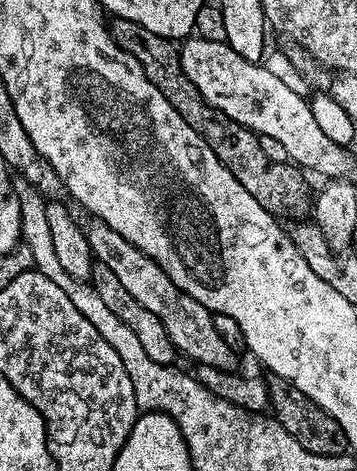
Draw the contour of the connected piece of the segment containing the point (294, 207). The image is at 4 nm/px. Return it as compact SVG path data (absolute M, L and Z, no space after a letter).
M113 17L110 29L118 48L122 48L127 54L134 56L138 64L142 64L146 80L150 80L150 84L154 84L154 88L158 88L158 92L162 92L162 96L170 100L174 112L178 112L178 116L182 116L182 120L186 120L186 124L190 124L190 128L194 128L194 132L198 132L198 136L202 136L202 140L210 144L214 156L218 156L218 160L232 173L234 180L238 180L238 184L242 184L242 188L246 188L246 192L250 192L250 196L254 196L254 200L258 200L258 204L262 204L266 212L281 219L296 218L295 220L303 219L307 210L309 213L314 198L310 190L308 194L308 182L303 178L305 175L295 165L267 158L256 134L206 102L183 74L178 46L173 39L158 36L158 32L150 32L150 28L142 28L142 24L134 24L134 20L125 18Z

